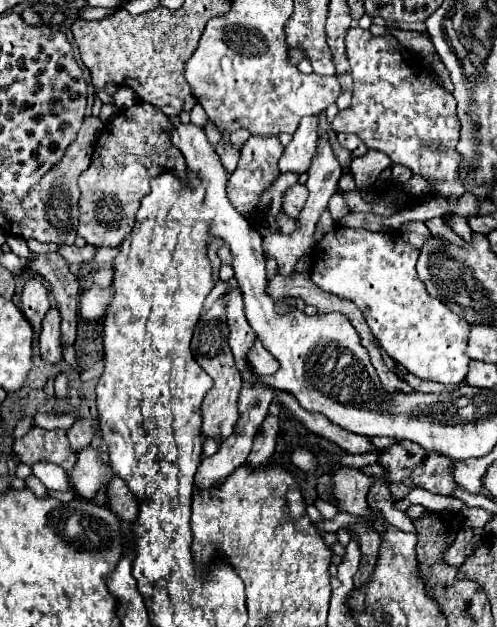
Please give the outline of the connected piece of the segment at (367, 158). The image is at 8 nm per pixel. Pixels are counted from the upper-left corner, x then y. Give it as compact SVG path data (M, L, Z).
M368 149L368 153L364 157L354 159L352 165L350 165L350 171L354 175L356 187L360 191L366 189L366 187L372 187L376 177L390 165L392 165L392 161L390 161L390 157L386 153L376 151L376 149Z

